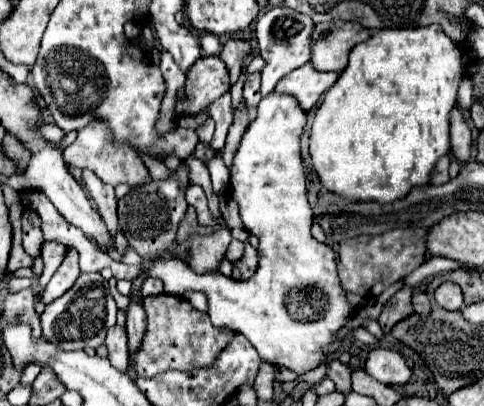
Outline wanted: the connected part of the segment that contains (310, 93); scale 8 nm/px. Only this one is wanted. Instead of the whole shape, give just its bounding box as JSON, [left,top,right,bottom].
[275,64,337,112]

